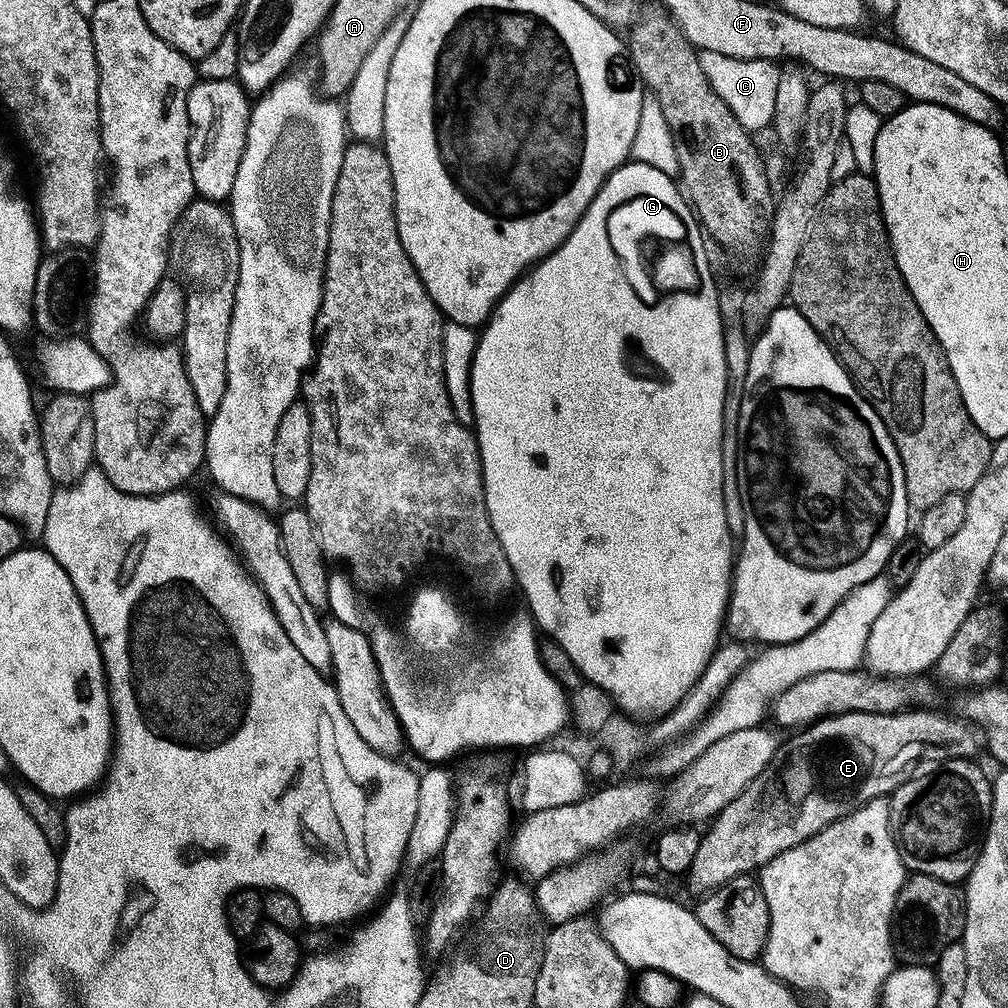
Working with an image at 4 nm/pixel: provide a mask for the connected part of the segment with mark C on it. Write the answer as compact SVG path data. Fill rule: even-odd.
M702 50L699 53L701 68L708 82L732 110L738 122L745 130L756 130L771 125L774 110L774 100L777 97L779 65L773 60L764 59L734 59L717 51Z

